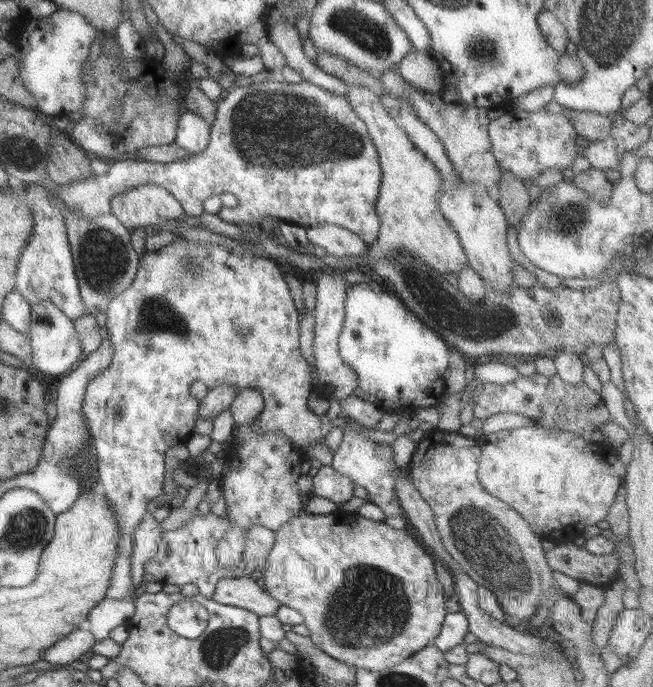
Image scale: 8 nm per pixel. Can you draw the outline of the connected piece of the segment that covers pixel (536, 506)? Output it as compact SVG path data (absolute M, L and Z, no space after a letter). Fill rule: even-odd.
M539 425L510 428L502 432L483 435L478 440L481 455L477 475L482 486L493 497L510 505L542 539L564 541L578 524L592 526L605 520L616 496L623 490L623 478L627 466L618 459L617 450L606 441L591 443L575 433L548 429Z

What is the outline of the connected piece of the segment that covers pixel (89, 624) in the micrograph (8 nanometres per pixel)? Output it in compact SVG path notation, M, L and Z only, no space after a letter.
M104 597L102 602L90 610L85 627L92 632L96 640L104 640L116 626L126 625L127 620L135 614L132 599L114 600Z

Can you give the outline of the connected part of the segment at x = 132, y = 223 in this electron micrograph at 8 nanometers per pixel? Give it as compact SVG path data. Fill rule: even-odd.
M140 185L112 197L111 213L128 230L160 226L167 220L182 218L185 212L178 199L158 185Z

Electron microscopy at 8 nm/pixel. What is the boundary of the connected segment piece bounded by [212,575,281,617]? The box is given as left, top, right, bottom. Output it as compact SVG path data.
M250 575L220 579L214 594L212 594L212 599L228 606L252 611L259 617L275 616L276 610L281 605L264 591L258 581L254 581Z

